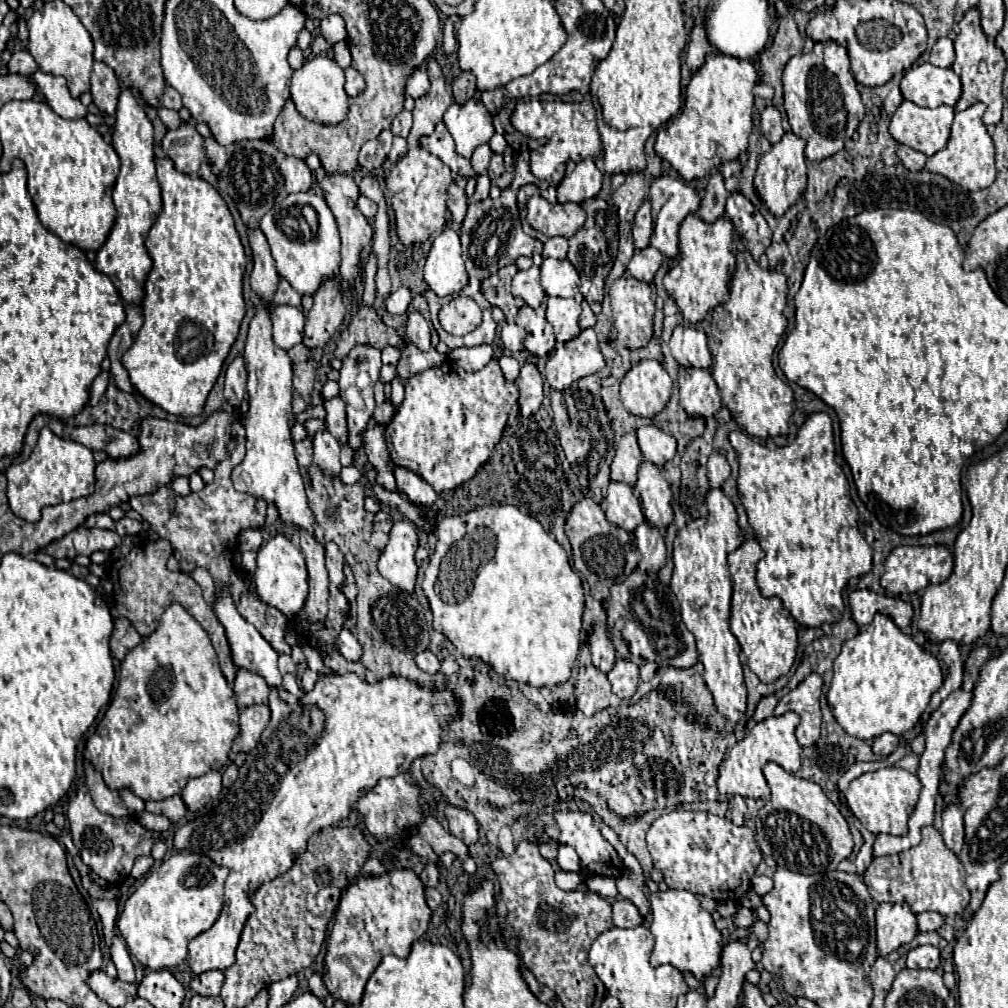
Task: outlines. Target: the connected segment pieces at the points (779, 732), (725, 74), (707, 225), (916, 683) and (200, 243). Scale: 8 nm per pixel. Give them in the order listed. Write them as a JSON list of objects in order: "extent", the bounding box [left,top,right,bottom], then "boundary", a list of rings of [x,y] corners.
[{"extent":[717,713,801,799],"boundary":[[[785,713],[781,717],[769,717],[759,721],[745,739],[731,745],[717,767],[717,789],[723,795],[741,795],[745,799],[765,799],[769,797],[769,787],[763,779],[763,765],[769,761],[787,763],[787,771],[795,773],[799,769],[801,747],[795,739],[795,727],[799,723],[797,713]]]},{"extent":[657,53,757,181],"boundary":[[[709,53],[687,85],[681,113],[657,133],[657,155],[667,159],[687,181],[709,175],[723,161],[737,159],[739,153],[747,149],[753,129],[755,81],[757,71],[747,59]]]},{"extent":[665,171,735,323],"boundary":[[[717,171],[709,177],[705,187],[699,215],[691,213],[683,219],[679,229],[679,255],[671,259],[669,273],[665,275],[665,289],[675,299],[681,315],[689,323],[699,323],[717,305],[729,299],[729,277],[735,267],[733,253],[733,223],[723,217],[729,191],[723,185],[723,175]]]},{"extent":[827,613,943,741],"boundary":[[[877,613],[867,627],[843,643],[835,659],[835,675],[827,703],[847,735],[869,741],[883,733],[903,735],[913,729],[931,695],[941,685],[943,673],[939,661],[909,635],[903,635],[889,617]]]},{"extent":[121,157,247,417],"boundary":[[[169,157],[155,159],[155,163],[163,193],[163,211],[153,223],[145,241],[149,257],[153,259],[153,267],[145,279],[145,323],[135,337],[135,343],[129,347],[129,351],[125,351],[121,363],[129,371],[133,387],[147,401],[159,405],[171,415],[187,417],[203,411],[205,399],[221,373],[231,345],[237,339],[241,319],[245,317],[242,291],[247,257],[227,203],[217,189],[203,179],[193,179],[177,171]]]}]

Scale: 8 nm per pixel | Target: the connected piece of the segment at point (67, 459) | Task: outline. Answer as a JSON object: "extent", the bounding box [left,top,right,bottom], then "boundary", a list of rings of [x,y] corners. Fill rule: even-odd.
{"extent":[7,427,95,521],"boundary":[[[43,427],[31,457],[7,469],[7,499],[13,515],[25,521],[39,521],[41,509],[47,505],[67,503],[87,497],[95,489],[95,461],[91,449],[71,439],[57,437],[49,427]]]}

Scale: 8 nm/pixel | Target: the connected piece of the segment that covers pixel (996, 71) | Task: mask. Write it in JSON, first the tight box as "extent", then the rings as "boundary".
{"extent":[953,7,1005,125],"boundary":[[[973,7],[969,13],[965,13],[963,21],[959,23],[959,35],[955,37],[955,63],[953,71],[959,75],[963,83],[963,91],[971,93],[975,101],[981,101],[987,105],[987,111],[983,115],[983,123],[997,125],[1001,121],[1001,111],[1003,111],[1003,95],[1001,95],[1001,83],[1003,83],[1003,71],[1005,71],[1005,57],[1001,49],[997,49],[985,33],[981,31],[979,25],[979,11]]]}

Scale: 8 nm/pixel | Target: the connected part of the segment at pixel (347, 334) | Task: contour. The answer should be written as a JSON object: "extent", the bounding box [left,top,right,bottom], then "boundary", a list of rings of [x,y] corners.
{"extent":[335,305,399,359],"boundary":[[[361,305],[351,323],[347,325],[347,329],[341,331],[341,337],[335,347],[335,357],[343,359],[355,343],[371,343],[377,345],[379,349],[383,349],[385,345],[393,345],[399,349],[395,329],[387,327],[381,321],[381,317],[377,317],[375,309],[369,305]]]}

